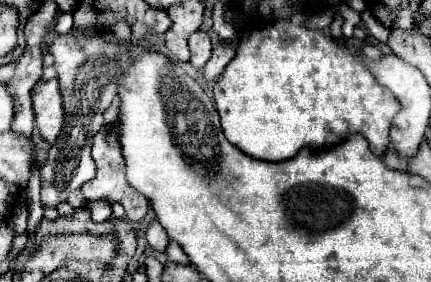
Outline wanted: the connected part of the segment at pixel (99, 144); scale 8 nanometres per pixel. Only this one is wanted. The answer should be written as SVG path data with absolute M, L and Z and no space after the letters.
M115 125L101 129L101 133L97 133L97 137L93 139L93 159L97 163L97 175L93 181L87 181L81 187L81 193L85 195L87 201L95 201L95 199L103 199L109 203L121 203L127 211L127 219L131 221L141 221L147 215L149 209L149 201L137 193L125 179L125 161L123 161L123 153L121 153L121 145L117 139L117 129Z

